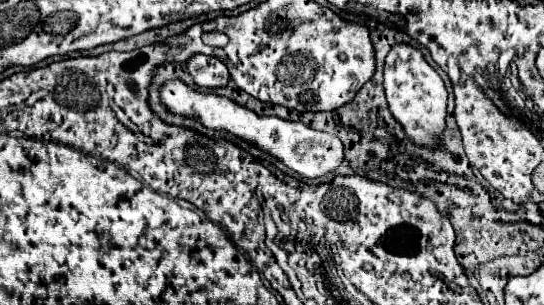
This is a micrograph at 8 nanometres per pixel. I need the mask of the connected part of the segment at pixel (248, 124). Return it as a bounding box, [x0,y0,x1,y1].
[160,79,344,179]

